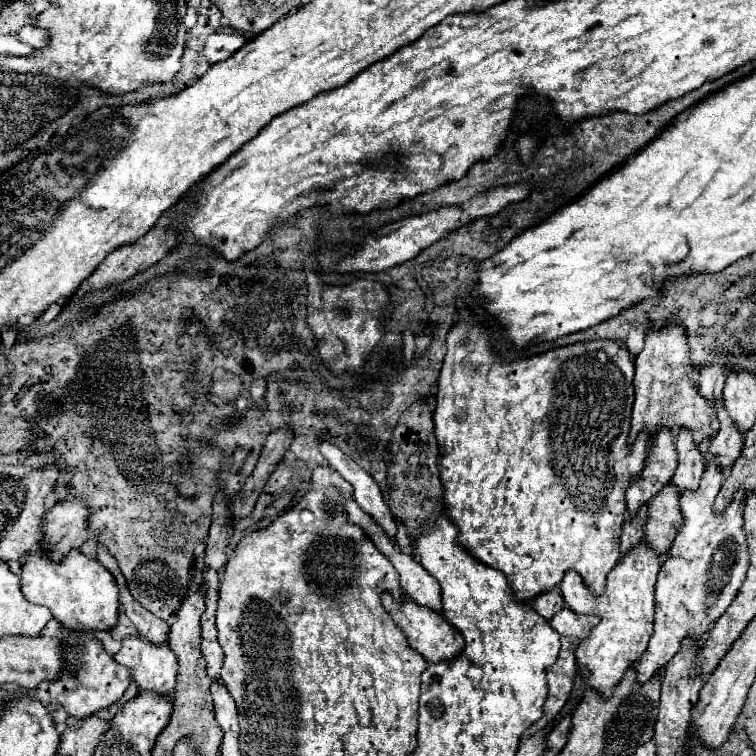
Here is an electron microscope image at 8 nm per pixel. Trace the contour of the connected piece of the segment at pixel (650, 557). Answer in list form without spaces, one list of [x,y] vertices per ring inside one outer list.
[[[639,542],[631,552],[623,554],[619,564],[611,570],[607,588],[603,596],[591,594],[583,586],[583,578],[575,570],[567,570],[563,582],[559,584],[561,594],[567,606],[579,614],[597,614],[601,622],[591,630],[591,634],[575,650],[577,670],[589,678],[589,686],[609,696],[613,686],[623,678],[625,670],[635,664],[641,654],[647,650],[647,642],[653,634],[653,616],[655,616],[655,582],[663,558],[657,550]]]

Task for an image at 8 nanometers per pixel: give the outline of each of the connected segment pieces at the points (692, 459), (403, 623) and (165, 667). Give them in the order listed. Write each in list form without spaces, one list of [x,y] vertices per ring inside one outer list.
[[[689,430],[677,432],[677,452],[679,452],[679,466],[673,476],[673,484],[683,490],[695,490],[699,486],[701,474],[705,470],[705,456],[695,446]]]
[[[385,592],[381,594],[381,602],[383,602],[385,610],[391,614],[393,622],[405,632],[409,646],[415,648],[419,654],[423,654],[427,662],[441,662],[447,658],[455,658],[463,650],[463,646],[465,646],[463,636],[439,612],[435,612],[427,606],[419,606],[417,602],[411,602],[407,596],[403,596],[401,600],[395,600],[393,596],[389,596]]]
[[[127,636],[121,644],[121,650],[113,658],[117,664],[129,666],[139,688],[171,696],[175,690],[177,658],[169,642],[153,644],[141,636]]]

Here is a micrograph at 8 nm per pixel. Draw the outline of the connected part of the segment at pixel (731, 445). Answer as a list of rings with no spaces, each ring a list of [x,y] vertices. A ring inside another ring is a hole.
[[[715,402],[715,410],[721,422],[719,432],[715,434],[715,438],[709,440],[709,454],[715,454],[719,458],[721,468],[729,468],[737,456],[741,454],[743,448],[743,434],[739,434],[739,428],[735,426],[735,422],[731,422],[731,416],[727,414],[727,408],[723,406],[723,402]]]

